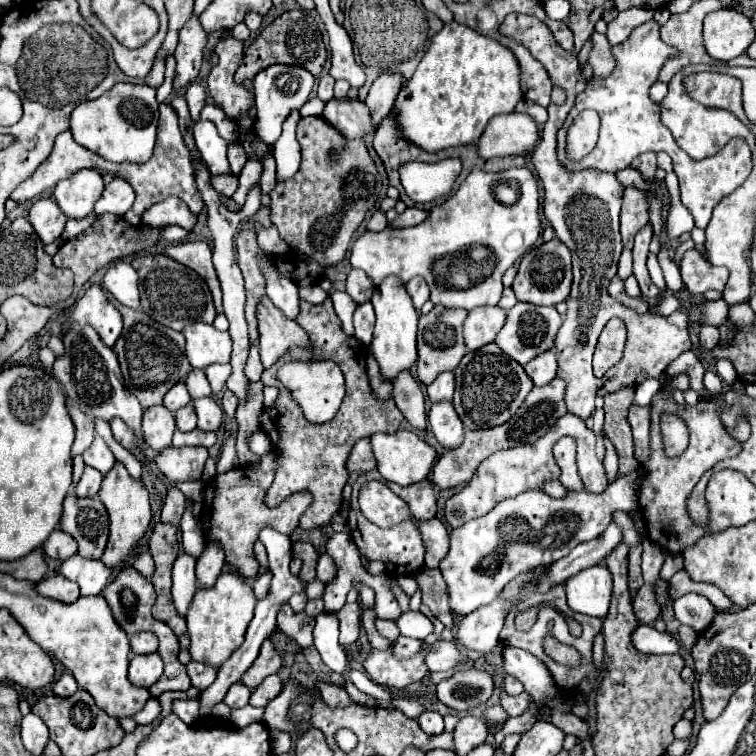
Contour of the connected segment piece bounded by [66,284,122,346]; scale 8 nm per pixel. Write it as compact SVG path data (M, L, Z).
M92 284L84 292L84 296L76 302L74 312L70 314L66 326L70 322L94 326L106 346L112 346L118 340L122 330L122 316L118 308L106 298L100 284Z

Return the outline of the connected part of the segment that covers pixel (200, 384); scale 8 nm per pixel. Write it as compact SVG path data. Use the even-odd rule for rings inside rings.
M192 370L186 378L186 388L190 392L190 396L196 400L196 398L202 398L202 396L212 396L210 392L210 384L206 380L206 374L204 370Z

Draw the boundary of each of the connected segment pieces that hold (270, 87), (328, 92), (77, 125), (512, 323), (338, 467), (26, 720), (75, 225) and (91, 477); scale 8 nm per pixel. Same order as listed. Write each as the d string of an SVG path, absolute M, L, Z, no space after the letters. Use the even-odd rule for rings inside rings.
M274 64L254 76L254 90L256 90L254 94L256 94L256 110L258 110L254 130L262 138L264 144L272 146L280 138L284 120L290 116L290 112L300 110L304 106L304 102L310 96L312 86L314 86L314 76L300 66Z
M324 74L320 78L320 82L318 82L318 98L324 100L324 102L328 102L328 100L334 98L332 92L334 92L334 78L330 74Z
M114 84L106 94L92 102L82 102L72 112L70 132L74 140L104 156L110 162L136 162L144 164L150 160L156 138L158 102L156 90L138 84Z
M518 302L514 308L508 310L506 316L506 324L502 326L502 330L496 336L496 344L498 348L508 354L510 358L514 358L518 364L526 364L530 362L534 356L538 356L544 350L550 350L554 346L554 338L558 328L562 326L562 318L554 308L546 308L546 306L534 306L534 304L526 304L526 302Z
M326 298L322 304L310 304L306 300L300 300L300 314L294 320L304 332L308 334L310 348L304 350L300 346L294 346L290 354L310 354L316 360L332 360L340 366L344 374L346 394L336 416L326 424L310 424L304 420L302 410L290 400L282 398L276 400L264 416L266 420L274 420L278 438L274 442L274 454L276 454L276 478L272 486L266 492L266 506L274 508L278 506L288 494L298 490L308 490L312 494L312 504L306 508L306 512L300 518L302 530L322 528L328 526L338 514L342 504L342 488L348 482L348 470L346 460L350 456L350 450L360 438L374 436L374 434L390 434L396 432L400 422L404 420L402 412L396 408L394 400L380 400L374 396L370 388L370 380L366 374L366 346L356 340L354 336L346 336L340 320L332 308L332 300ZM276 408L276 418L274 418Z
M26 714L22 718L22 742L32 754L42 754L48 742L48 728L36 714Z
M90 214L90 216L82 218L82 220L70 218L70 220L66 222L64 232L62 232L62 240L74 240L74 238L78 238L78 236L80 236L84 230L88 230L96 220L98 220L96 214Z
M86 466L84 468L84 474L82 474L82 480L76 486L76 494L80 498L92 498L92 496L98 494L100 482L102 482L102 474L96 468L88 468Z

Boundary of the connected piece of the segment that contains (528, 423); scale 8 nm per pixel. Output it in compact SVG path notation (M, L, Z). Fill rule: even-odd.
M554 378L550 384L546 384L542 388L532 388L532 392L526 396L524 404L518 408L516 416L510 422L506 422L502 426L496 426L496 428L490 428L490 430L474 430L474 432L466 430L462 446L444 452L440 456L440 460L434 464L432 482L440 490L466 484L472 478L472 474L478 468L478 464L482 460L486 460L492 452L504 450L504 448L512 448L512 446L518 446L518 444L536 442L540 436L544 436L556 424L556 420L562 414L566 414L566 406L564 406L562 396L564 396L564 384L562 384L562 380Z

